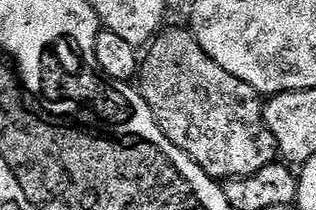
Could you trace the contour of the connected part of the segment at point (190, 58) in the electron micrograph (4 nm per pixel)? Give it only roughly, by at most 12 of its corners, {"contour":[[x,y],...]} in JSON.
{"contour":[[163,29],[138,89],[217,180],[277,161],[265,99]]}

